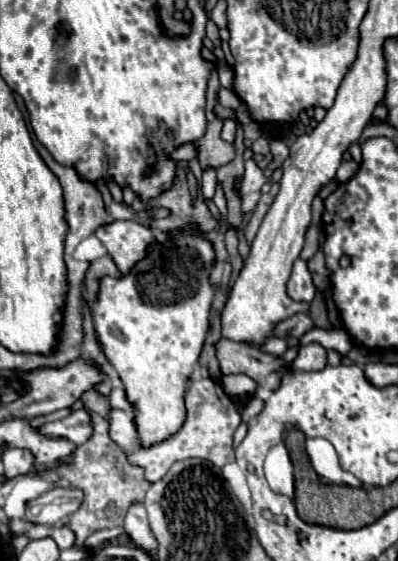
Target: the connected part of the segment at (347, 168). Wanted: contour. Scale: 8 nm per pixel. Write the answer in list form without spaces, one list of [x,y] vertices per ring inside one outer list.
[[[343,160],[341,166],[337,168],[337,180],[339,180],[341,184],[347,182],[347,180],[357,172],[357,168],[359,168],[359,164],[357,164],[355,160]]]

